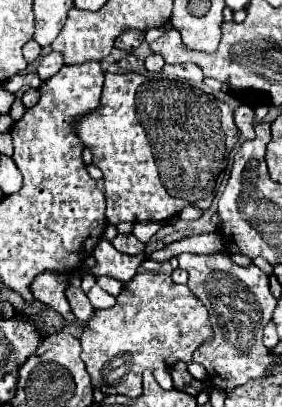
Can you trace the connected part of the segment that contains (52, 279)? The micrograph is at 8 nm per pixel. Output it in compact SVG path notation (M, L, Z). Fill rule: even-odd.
M40 273L34 283L32 283L32 293L38 301L50 305L54 311L58 311L62 317L68 321L74 321L74 315L70 311L70 305L64 297L64 291L68 287L68 277L66 275L56 275L56 273Z

